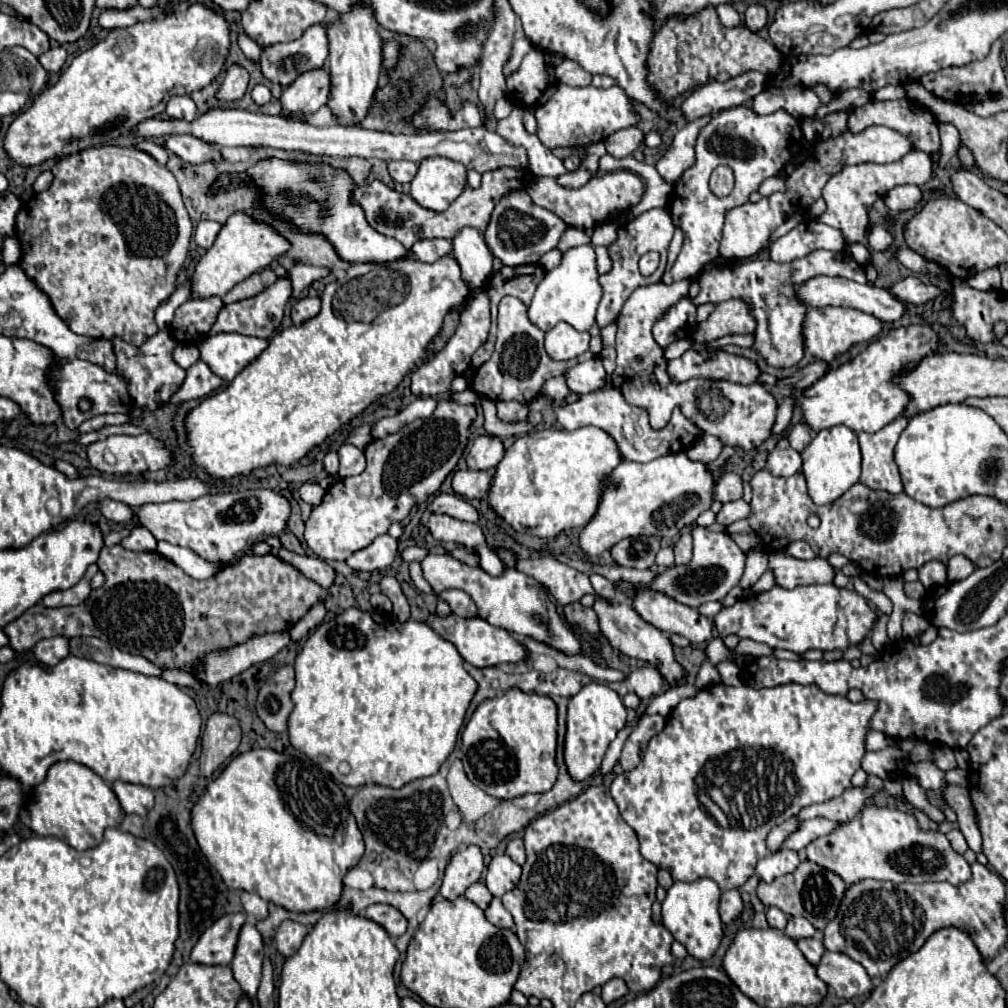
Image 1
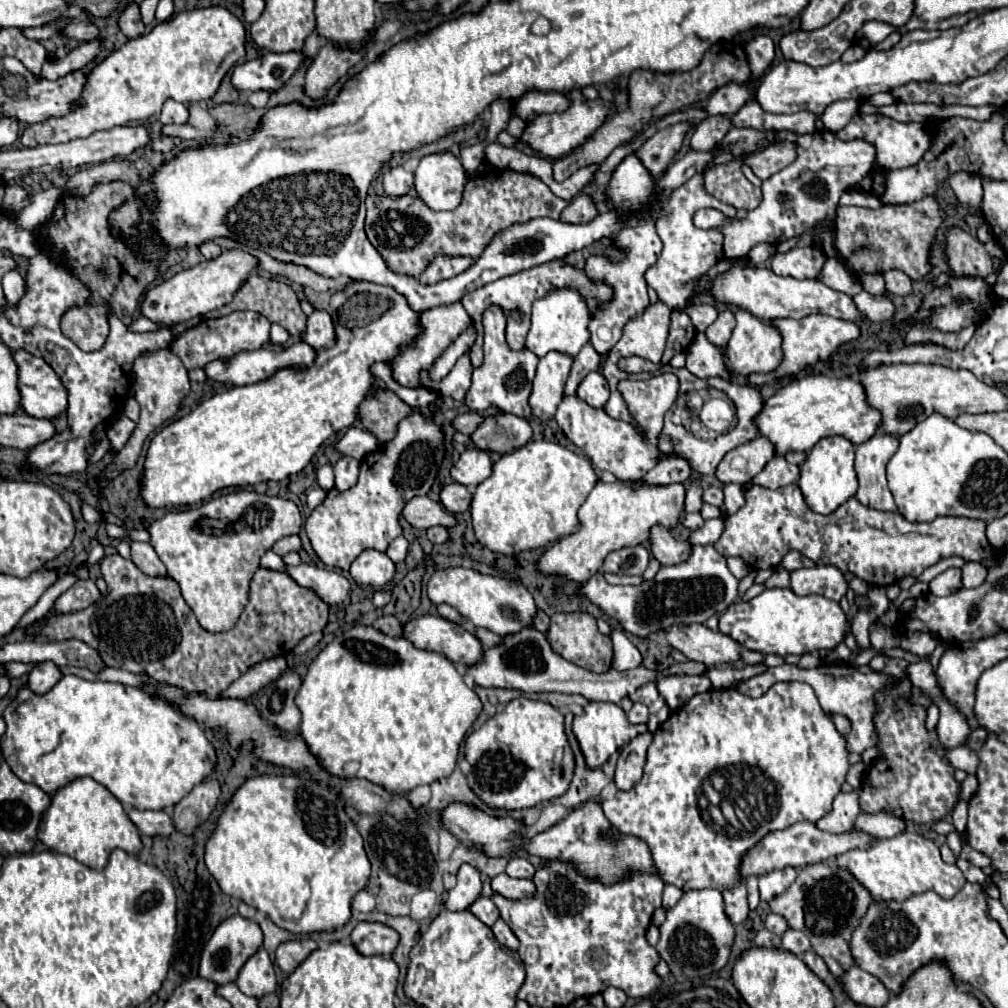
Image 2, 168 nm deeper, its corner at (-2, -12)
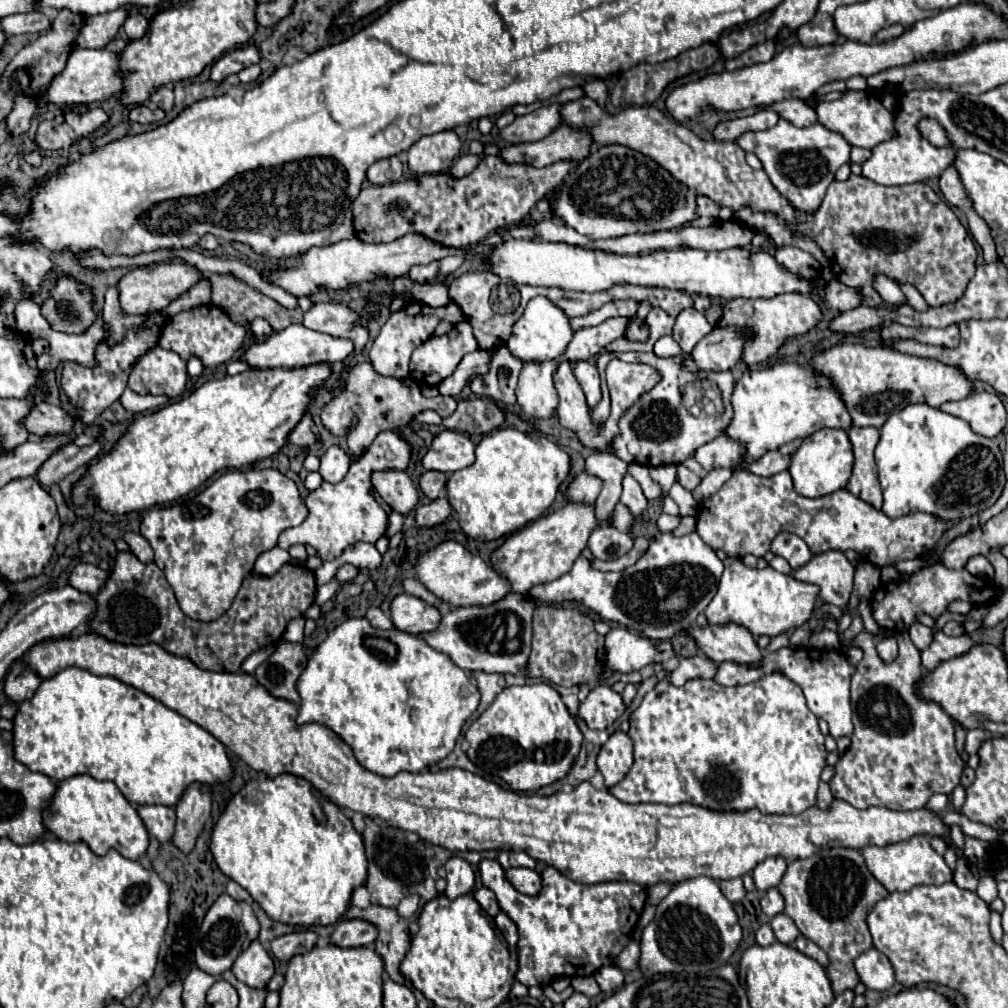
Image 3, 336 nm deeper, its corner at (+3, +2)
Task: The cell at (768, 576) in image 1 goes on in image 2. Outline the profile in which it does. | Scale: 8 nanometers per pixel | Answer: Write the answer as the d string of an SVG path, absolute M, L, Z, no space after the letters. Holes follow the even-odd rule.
M782 566L774 568L774 574L766 580L764 586L766 586L768 590L770 590L770 588L788 588L788 586L790 586L790 574L788 574L788 570L784 570Z

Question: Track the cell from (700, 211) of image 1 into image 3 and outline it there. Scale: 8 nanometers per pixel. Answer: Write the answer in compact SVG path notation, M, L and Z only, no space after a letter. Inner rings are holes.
M697 196L697 212L699 212L699 220L687 226L711 226L719 220L719 206L707 200L707 196Z

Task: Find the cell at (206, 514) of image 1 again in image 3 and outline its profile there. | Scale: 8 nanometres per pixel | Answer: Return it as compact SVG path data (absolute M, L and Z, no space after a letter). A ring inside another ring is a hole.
M277 468L263 470L227 470L213 480L203 492L187 504L173 504L169 508L153 508L141 520L141 536L151 544L155 552L155 564L165 572L181 610L195 620L219 618L235 600L243 578L251 572L259 554L271 550L283 530L299 526L307 518L307 506L303 504L297 484L281 474Z

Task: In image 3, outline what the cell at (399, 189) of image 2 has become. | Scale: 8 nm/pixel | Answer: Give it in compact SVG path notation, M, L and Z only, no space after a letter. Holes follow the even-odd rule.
M391 156L391 158L385 158L385 160L377 160L375 164L369 166L367 170L367 180L371 184L391 184L391 182L399 182L403 174L403 164L399 162L397 156Z

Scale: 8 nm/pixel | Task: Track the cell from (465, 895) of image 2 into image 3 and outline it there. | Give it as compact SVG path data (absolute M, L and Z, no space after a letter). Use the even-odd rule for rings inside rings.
M453 856L451 860L447 860L445 864L445 880L447 880L447 890L445 894L453 900L457 896L469 894L473 892L475 886L475 872L471 868L469 862L465 862L459 856Z

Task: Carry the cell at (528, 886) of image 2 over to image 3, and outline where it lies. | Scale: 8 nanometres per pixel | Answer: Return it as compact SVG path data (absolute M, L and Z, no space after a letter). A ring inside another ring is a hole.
M509 868L505 874L507 874L507 880L521 894L537 896L541 892L541 876L535 870L529 870L529 868Z

